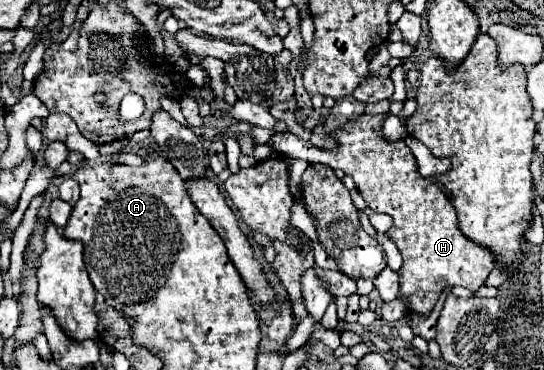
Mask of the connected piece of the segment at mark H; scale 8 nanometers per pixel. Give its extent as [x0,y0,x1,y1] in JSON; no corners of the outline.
[269,113,495,313]

